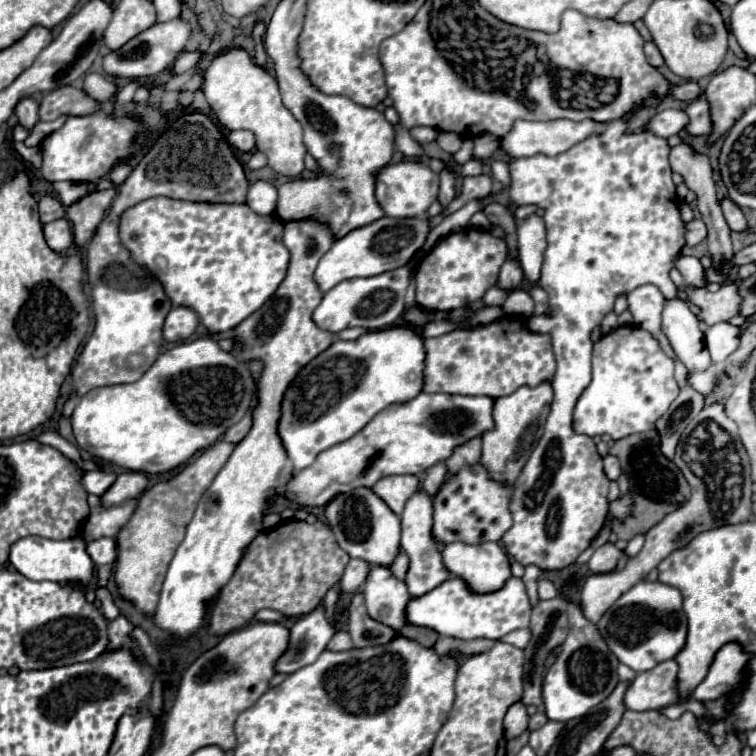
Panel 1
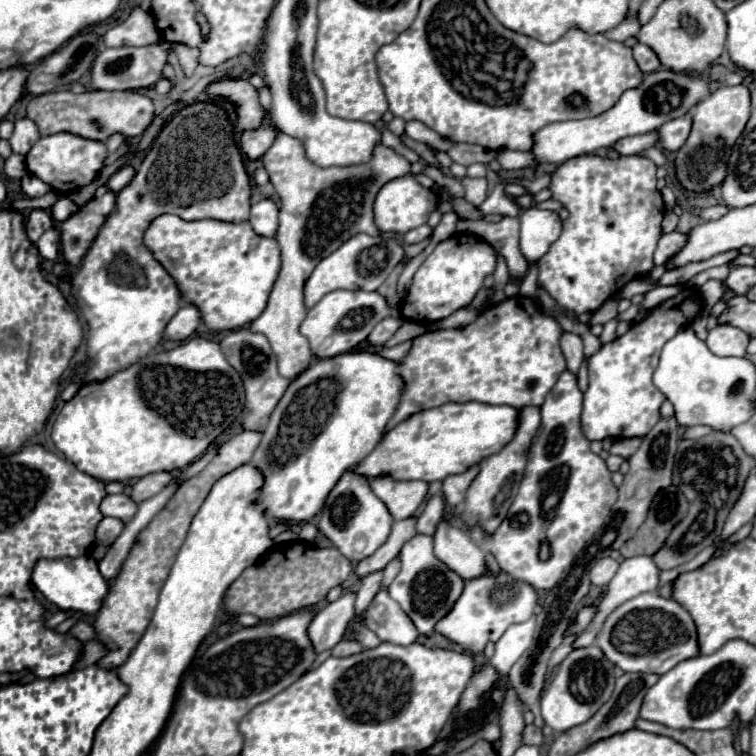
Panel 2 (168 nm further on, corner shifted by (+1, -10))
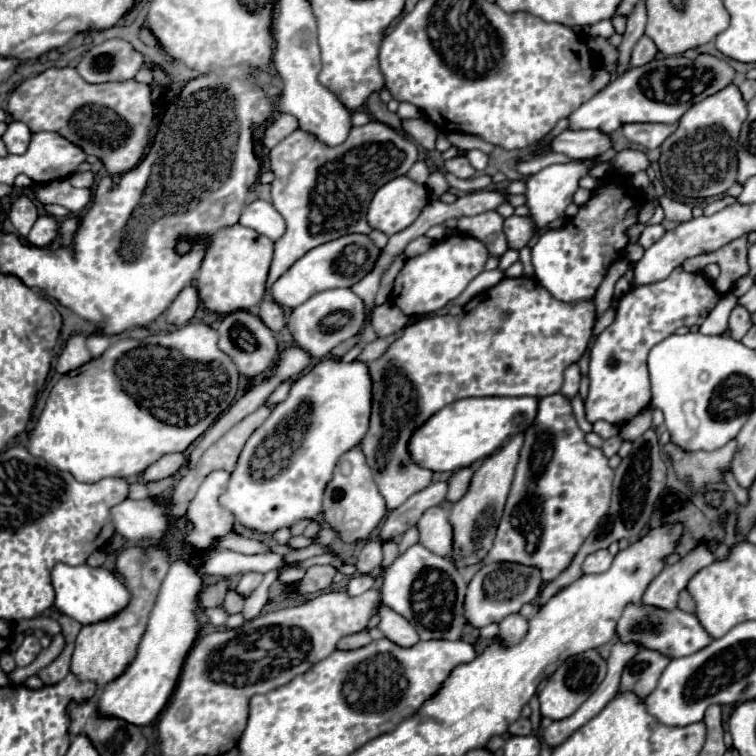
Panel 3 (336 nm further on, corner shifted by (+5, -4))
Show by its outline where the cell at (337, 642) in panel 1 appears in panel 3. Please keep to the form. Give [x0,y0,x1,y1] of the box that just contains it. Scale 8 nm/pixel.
[337,632,371,650]

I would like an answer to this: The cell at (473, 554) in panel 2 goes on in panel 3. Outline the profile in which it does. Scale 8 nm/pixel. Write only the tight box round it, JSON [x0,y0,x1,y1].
[419,506,453,556]

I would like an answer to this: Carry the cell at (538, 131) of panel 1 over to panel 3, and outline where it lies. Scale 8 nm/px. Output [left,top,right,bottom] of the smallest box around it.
[569,54,735,132]

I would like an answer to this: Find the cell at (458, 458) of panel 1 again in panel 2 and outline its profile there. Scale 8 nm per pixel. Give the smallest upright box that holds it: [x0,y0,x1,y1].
[443,466,479,506]

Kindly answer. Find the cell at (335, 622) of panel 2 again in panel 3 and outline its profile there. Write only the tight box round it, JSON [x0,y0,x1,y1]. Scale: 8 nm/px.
[347,574,373,596]

